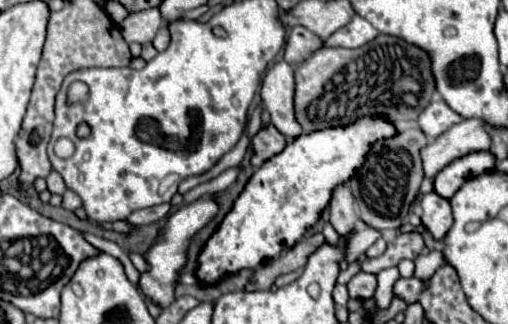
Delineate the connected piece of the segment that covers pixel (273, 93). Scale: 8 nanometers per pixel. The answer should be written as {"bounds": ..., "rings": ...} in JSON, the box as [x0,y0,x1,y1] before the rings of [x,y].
{"bounds":[261,60,303,138],"rings":[[[281,60],[265,74],[261,98],[265,108],[271,114],[273,126],[281,134],[297,138],[303,134],[303,128],[301,124],[297,124],[297,118],[293,112],[293,92],[295,92],[293,68],[285,60]]]}

